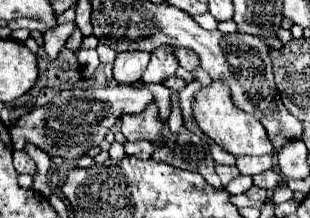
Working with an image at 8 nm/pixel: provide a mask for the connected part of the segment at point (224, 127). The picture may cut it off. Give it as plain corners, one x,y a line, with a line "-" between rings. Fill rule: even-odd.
213,82
211,86
203,88
197,94
195,106
193,106
193,116
199,124
199,128
215,142
219,144
225,152
233,156
263,156
263,154
273,154
273,146
263,134
263,126
257,118
251,118
251,114
243,114
243,110
235,110
235,104
231,102
231,92
223,82

